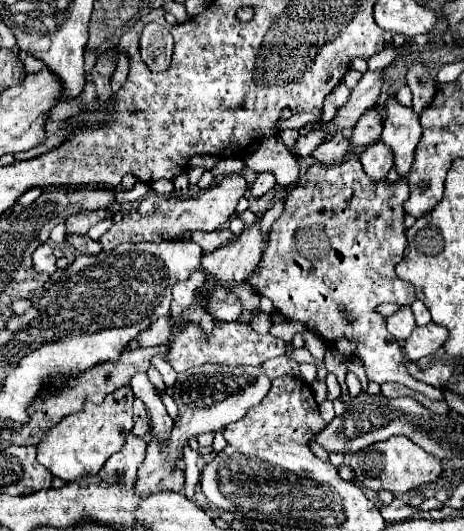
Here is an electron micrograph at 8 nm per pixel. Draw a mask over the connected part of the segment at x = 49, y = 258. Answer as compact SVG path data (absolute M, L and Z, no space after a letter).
M43 243L43 245L39 245L37 249L35 249L35 253L33 253L33 269L37 271L37 273L55 273L55 255L53 255L53 249L47 245L47 243Z

